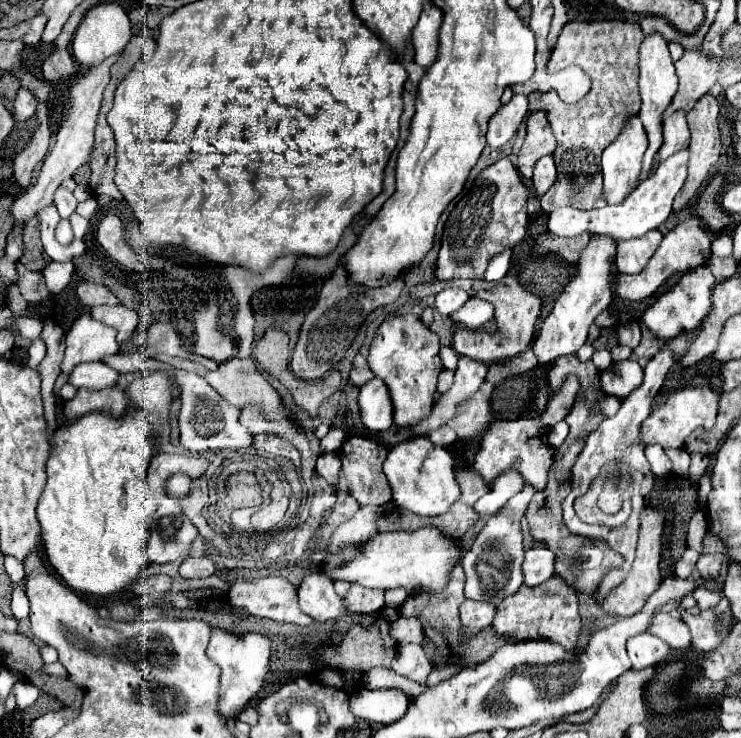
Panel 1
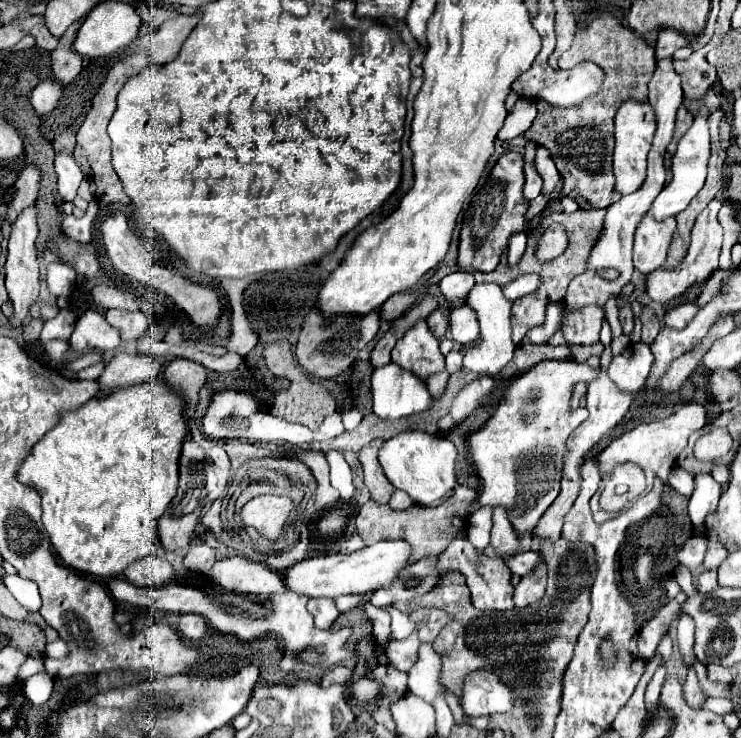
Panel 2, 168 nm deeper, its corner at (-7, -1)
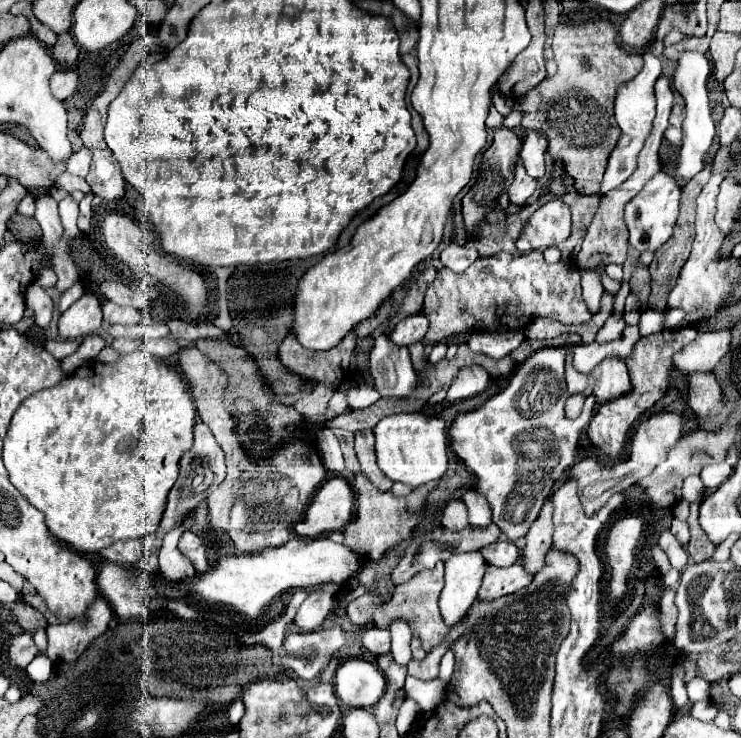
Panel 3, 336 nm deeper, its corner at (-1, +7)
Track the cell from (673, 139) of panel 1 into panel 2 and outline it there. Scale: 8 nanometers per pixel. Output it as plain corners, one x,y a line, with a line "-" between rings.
682,105
682,107
678,109
678,117
676,117
674,139
672,139
672,143
668,145
668,151
670,151
670,153
676,153
676,145
678,145
678,141
686,135
686,131
692,127
692,121
694,121
694,115

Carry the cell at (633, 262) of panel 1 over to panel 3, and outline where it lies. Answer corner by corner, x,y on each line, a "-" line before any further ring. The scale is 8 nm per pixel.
660,163
660,171
642,187
642,191
638,195
634,195
626,209
624,209
624,221
630,233
630,245
638,251
656,251
660,245
664,245
676,225
676,217
678,217
678,207
680,207
680,191
682,187
678,185
678,181
666,173
664,163

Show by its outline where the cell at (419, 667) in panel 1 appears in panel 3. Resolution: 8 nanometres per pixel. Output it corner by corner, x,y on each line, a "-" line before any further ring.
406,677
406,695
416,699
422,711
432,713
446,699
446,689
438,679
420,681
416,677

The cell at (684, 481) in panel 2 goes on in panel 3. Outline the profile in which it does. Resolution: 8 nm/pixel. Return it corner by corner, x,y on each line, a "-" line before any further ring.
692,475
684,481
682,495
684,495
686,501
698,501
698,499
702,499
702,493
704,493
704,485
702,485
698,475

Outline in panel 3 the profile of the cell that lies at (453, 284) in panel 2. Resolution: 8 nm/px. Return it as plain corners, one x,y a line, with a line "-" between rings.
450,243
446,249
442,249
440,259
444,263
444,267
462,273
472,261
478,259
478,251
474,247
466,247
466,245
458,245
458,243

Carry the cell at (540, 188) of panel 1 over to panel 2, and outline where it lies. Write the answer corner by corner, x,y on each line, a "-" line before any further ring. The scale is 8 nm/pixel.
540,147
538,153
536,153
534,163
536,163
536,169
538,169
540,177
544,179
542,195
550,195
554,191
554,187
558,185
558,181
560,181
560,173
558,173
558,169
556,169
556,165
554,165
552,155
548,153
548,149

